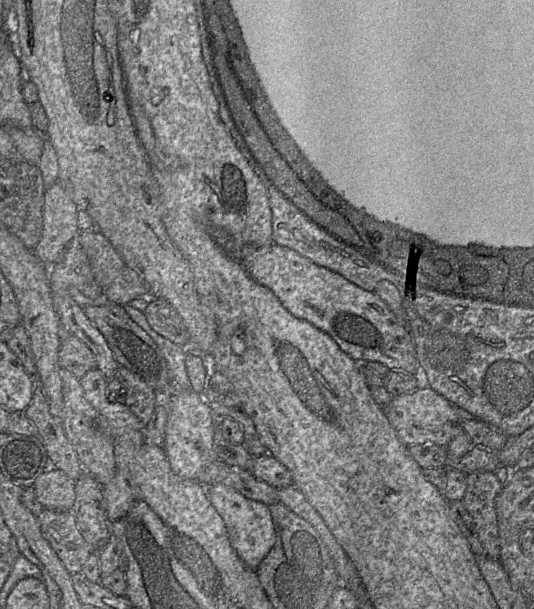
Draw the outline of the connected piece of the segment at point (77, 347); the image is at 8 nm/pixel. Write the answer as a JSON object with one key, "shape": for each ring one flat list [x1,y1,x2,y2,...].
{"shape":[[70,335,61,343,59,364,80,381,88,371,97,367,97,360,91,349,79,338]]}

